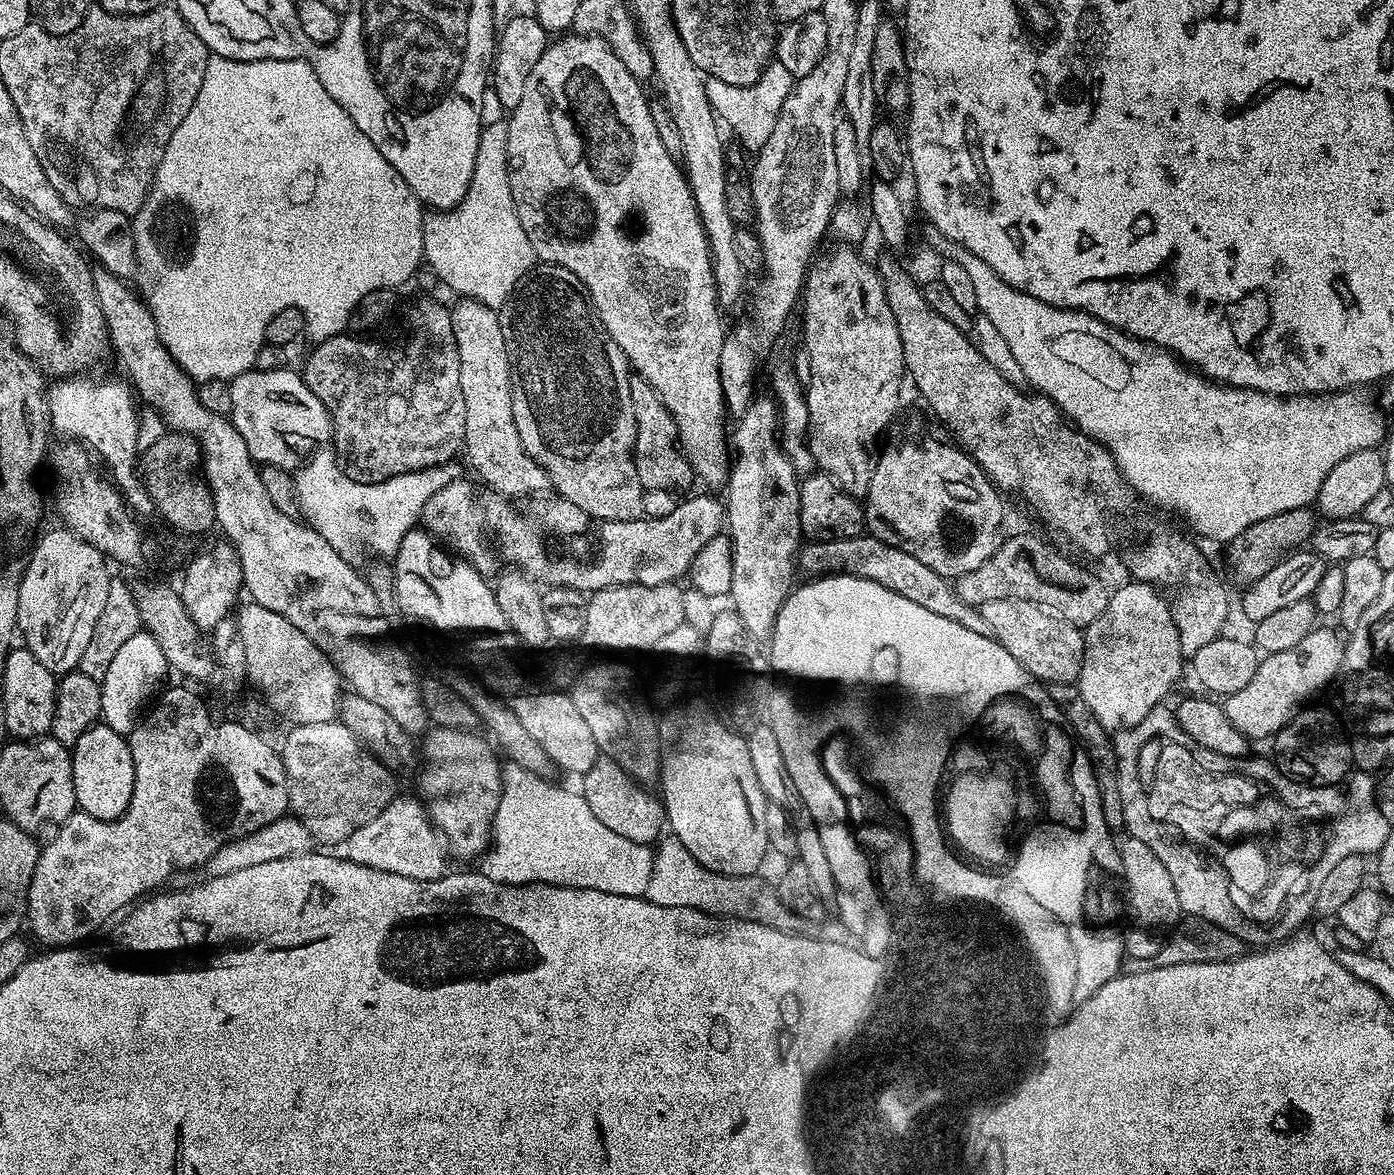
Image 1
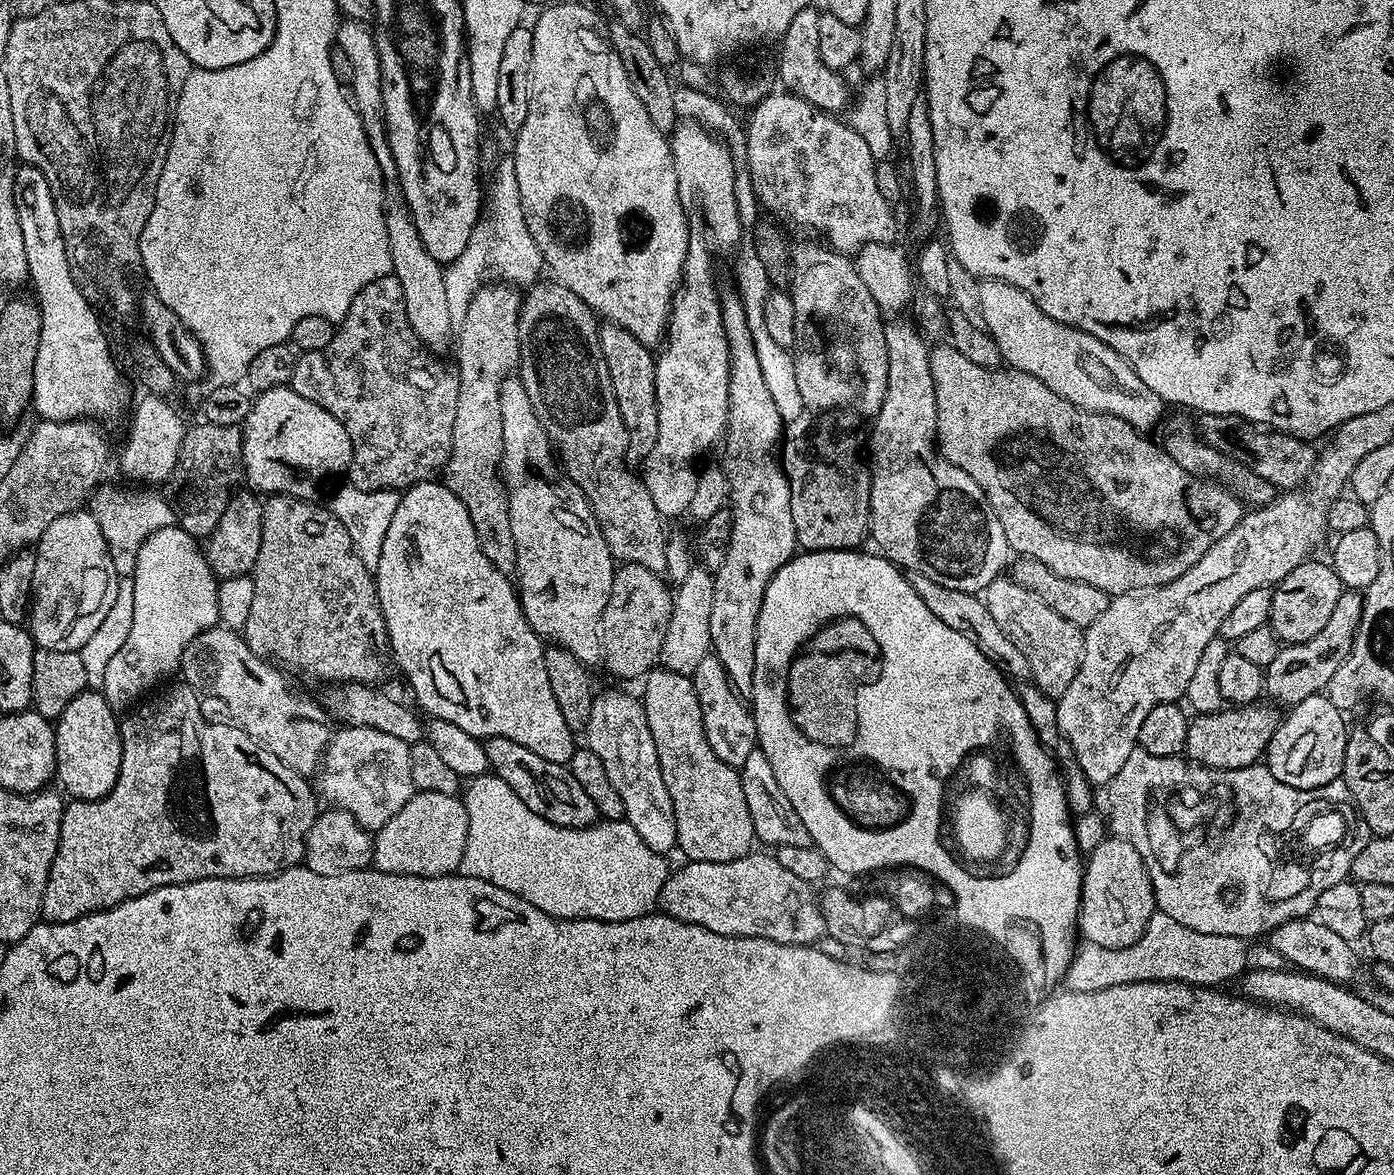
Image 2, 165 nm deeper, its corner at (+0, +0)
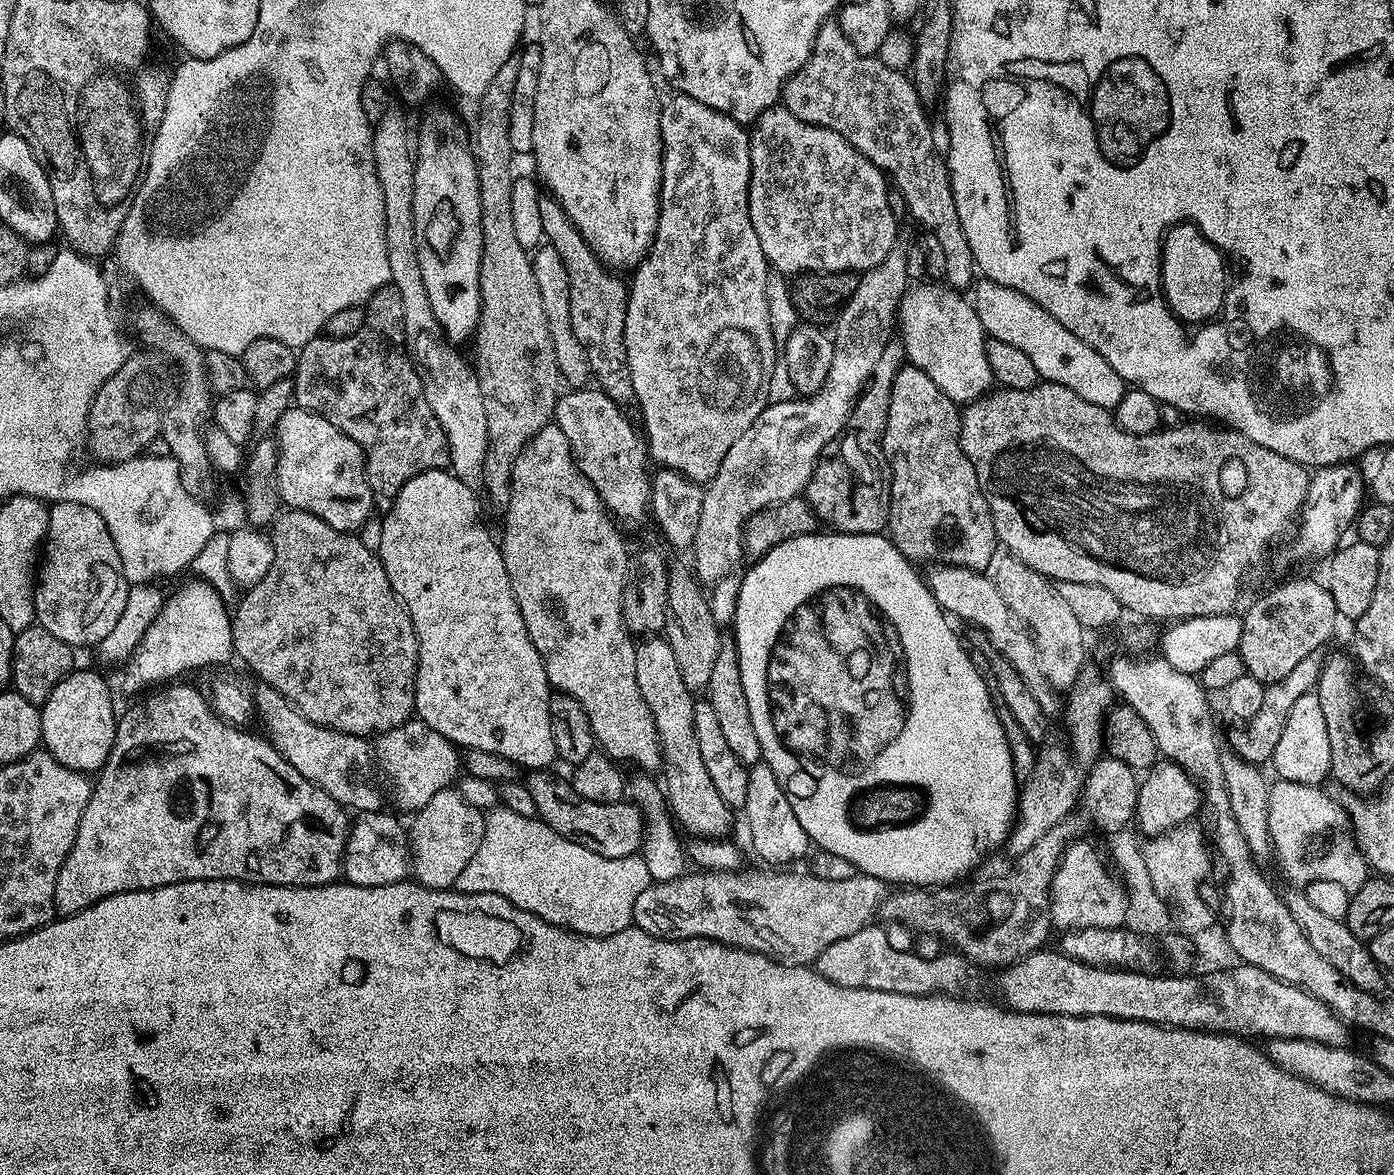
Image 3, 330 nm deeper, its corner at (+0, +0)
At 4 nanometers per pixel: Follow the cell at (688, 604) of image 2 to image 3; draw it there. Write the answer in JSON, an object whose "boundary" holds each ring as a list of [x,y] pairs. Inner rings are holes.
{"boundary":[[[672,94],[660,105],[660,137],[662,138],[662,178],[660,179],[660,213],[656,223],[656,233],[652,245],[643,260],[631,273],[632,284],[628,288],[628,305],[624,311],[624,341],[626,342],[626,358],[630,362],[630,378],[634,382],[636,404],[640,408],[640,416],[644,419],[643,435],[647,441],[647,455],[659,467],[669,468],[698,485],[706,486],[718,474],[718,466],[722,466],[722,458],[726,458],[726,450],[750,430],[754,418],[762,414],[770,401],[771,376],[778,369],[778,345],[771,332],[770,312],[767,310],[766,285],[770,273],[770,265],[762,250],[762,242],[758,242],[758,234],[754,234],[754,226],[750,222],[750,206],[748,191],[750,190],[750,142],[749,129],[743,124],[734,122],[726,114],[722,114],[698,102],[689,96]]]}

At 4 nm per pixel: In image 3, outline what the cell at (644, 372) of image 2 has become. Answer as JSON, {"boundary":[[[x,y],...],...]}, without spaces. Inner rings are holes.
{"boundary":[[[551,194],[541,195],[538,211],[542,217],[544,240],[552,243],[554,251],[560,255],[564,263],[564,272],[568,275],[568,324],[572,327],[572,336],[584,347],[584,356],[588,359],[588,368],[596,375],[595,382],[601,392],[608,395],[614,403],[624,410],[636,404],[634,382],[630,378],[630,362],[626,358],[626,342],[624,341],[624,311],[628,305],[628,288],[619,280],[617,273],[592,253],[592,248],[582,238],[582,234],[570,222],[570,218],[562,210],[562,206]]]}

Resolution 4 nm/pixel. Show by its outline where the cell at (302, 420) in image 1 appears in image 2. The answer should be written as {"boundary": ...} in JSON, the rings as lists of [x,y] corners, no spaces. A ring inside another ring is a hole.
{"boundary":[[[290,386],[266,389],[252,400],[242,435],[242,476],[260,494],[280,493],[312,500],[316,487],[327,476],[347,473],[352,463],[352,443],[346,426]]]}

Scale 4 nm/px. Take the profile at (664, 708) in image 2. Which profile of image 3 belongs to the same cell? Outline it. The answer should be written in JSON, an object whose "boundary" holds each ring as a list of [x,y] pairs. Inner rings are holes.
{"boundary":[[[652,634],[641,639],[636,646],[634,658],[634,674],[638,674],[638,690],[642,690],[642,698],[646,698],[646,706],[650,706],[650,714],[654,718],[660,743],[660,759],[662,761],[662,788],[666,793],[666,804],[681,829],[689,832],[689,837],[705,840],[718,840],[729,835],[732,828],[733,809],[718,795],[706,766],[702,763],[702,753],[698,750],[698,738],[694,738],[694,693],[682,682],[682,673],[678,670],[678,661],[674,658],[674,650],[670,650],[663,635]]]}

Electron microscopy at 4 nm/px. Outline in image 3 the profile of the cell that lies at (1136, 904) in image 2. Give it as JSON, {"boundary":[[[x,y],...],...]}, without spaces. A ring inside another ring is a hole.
{"boundary":[[[1083,838],[1069,843],[1052,879],[1052,923],[1057,929],[1118,928],[1127,914],[1128,893],[1119,879],[1112,880],[1098,853]]]}

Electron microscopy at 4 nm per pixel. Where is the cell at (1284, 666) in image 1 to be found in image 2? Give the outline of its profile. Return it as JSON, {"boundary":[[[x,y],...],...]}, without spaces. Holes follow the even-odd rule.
{"boundary":[[[1257,702],[1255,704],[1241,704],[1239,706],[1225,706],[1219,712],[1202,712],[1193,715],[1188,721],[1184,752],[1187,759],[1205,768],[1245,768],[1251,764],[1261,763],[1262,757],[1267,753],[1268,743],[1279,726],[1281,713],[1271,708],[1271,703]]]}

